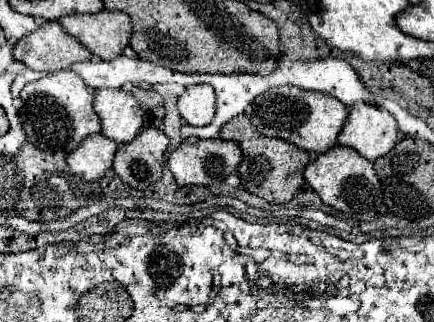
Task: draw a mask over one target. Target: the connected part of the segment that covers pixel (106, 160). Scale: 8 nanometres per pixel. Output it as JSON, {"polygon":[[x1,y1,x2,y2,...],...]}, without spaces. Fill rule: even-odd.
{"polygon":[[98,133,86,137,76,151,68,153,66,161,74,175,84,175,86,181,98,181,106,175,106,171,112,169,116,151,118,145]]}

